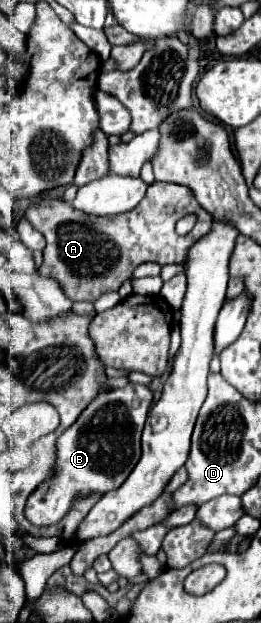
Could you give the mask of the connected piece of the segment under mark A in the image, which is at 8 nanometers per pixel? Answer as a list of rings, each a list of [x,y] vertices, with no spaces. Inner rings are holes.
[[[172,183],[150,185],[144,199],[134,209],[116,217],[92,217],[72,209],[72,203],[42,197],[26,211],[26,219],[46,237],[40,273],[60,281],[72,301],[88,303],[94,303],[104,293],[118,291],[124,281],[132,279],[132,271],[140,263],[186,265],[190,247],[208,235],[212,227],[212,217],[192,201],[192,195],[182,185]],[[190,213],[196,215],[194,229],[186,235],[178,235],[176,221]]]

